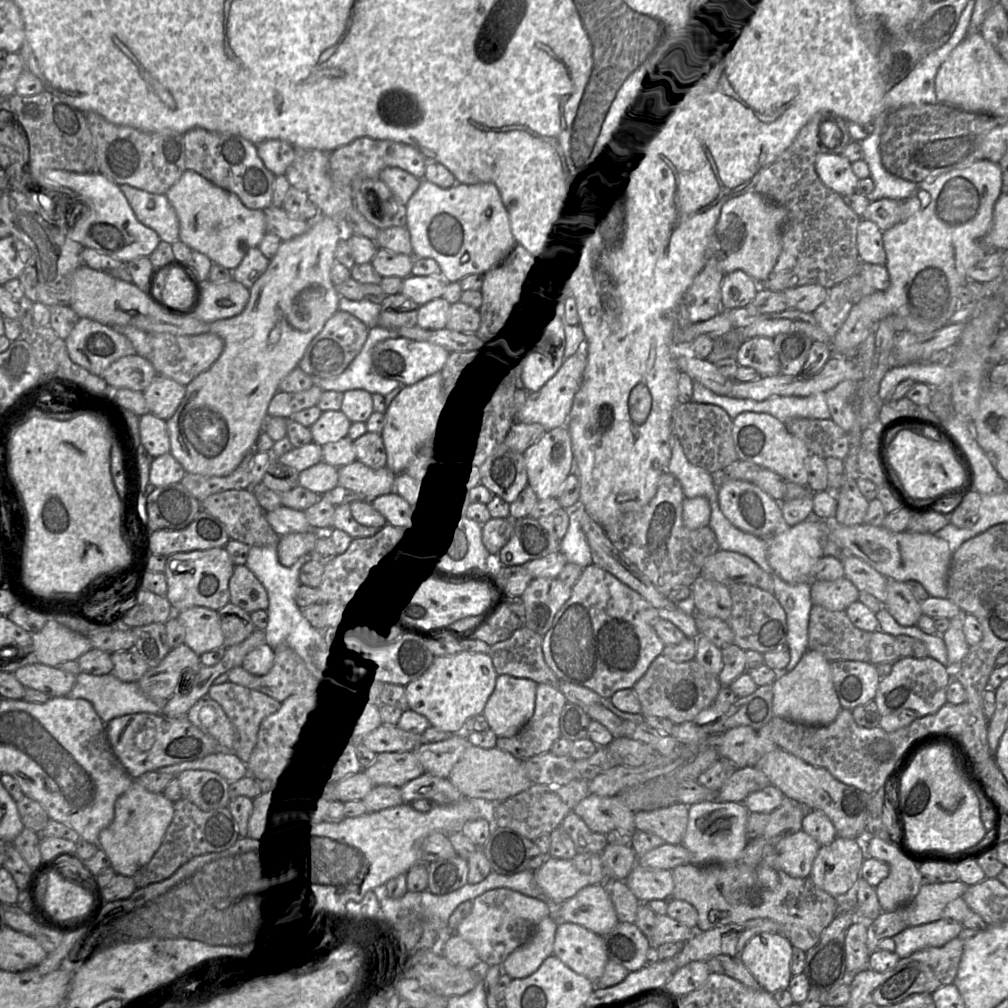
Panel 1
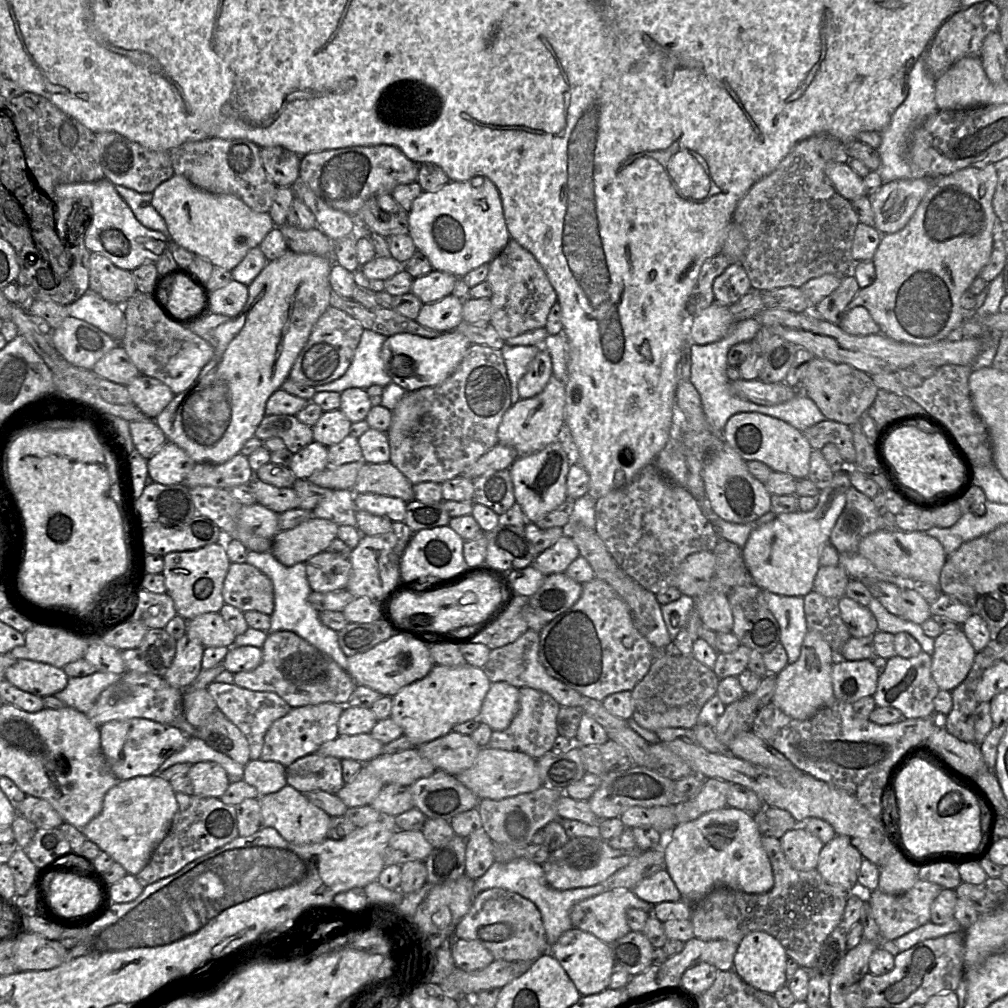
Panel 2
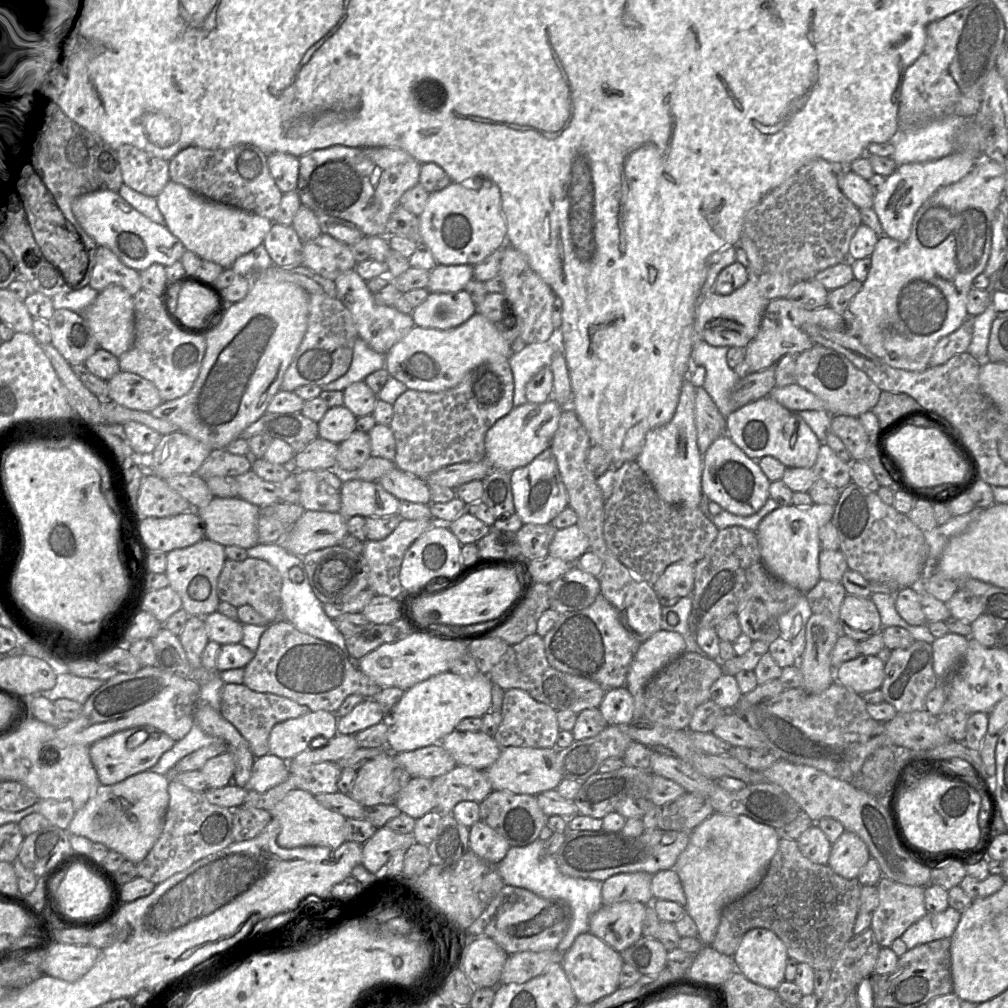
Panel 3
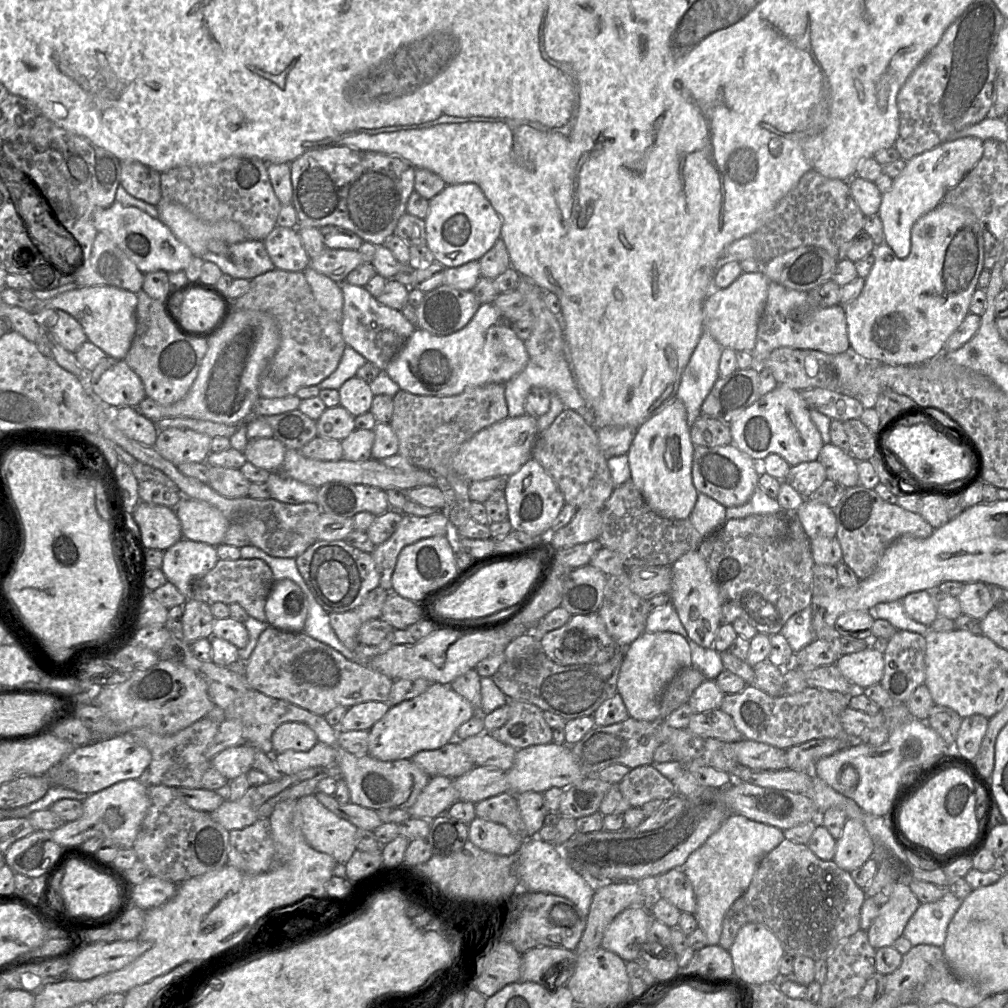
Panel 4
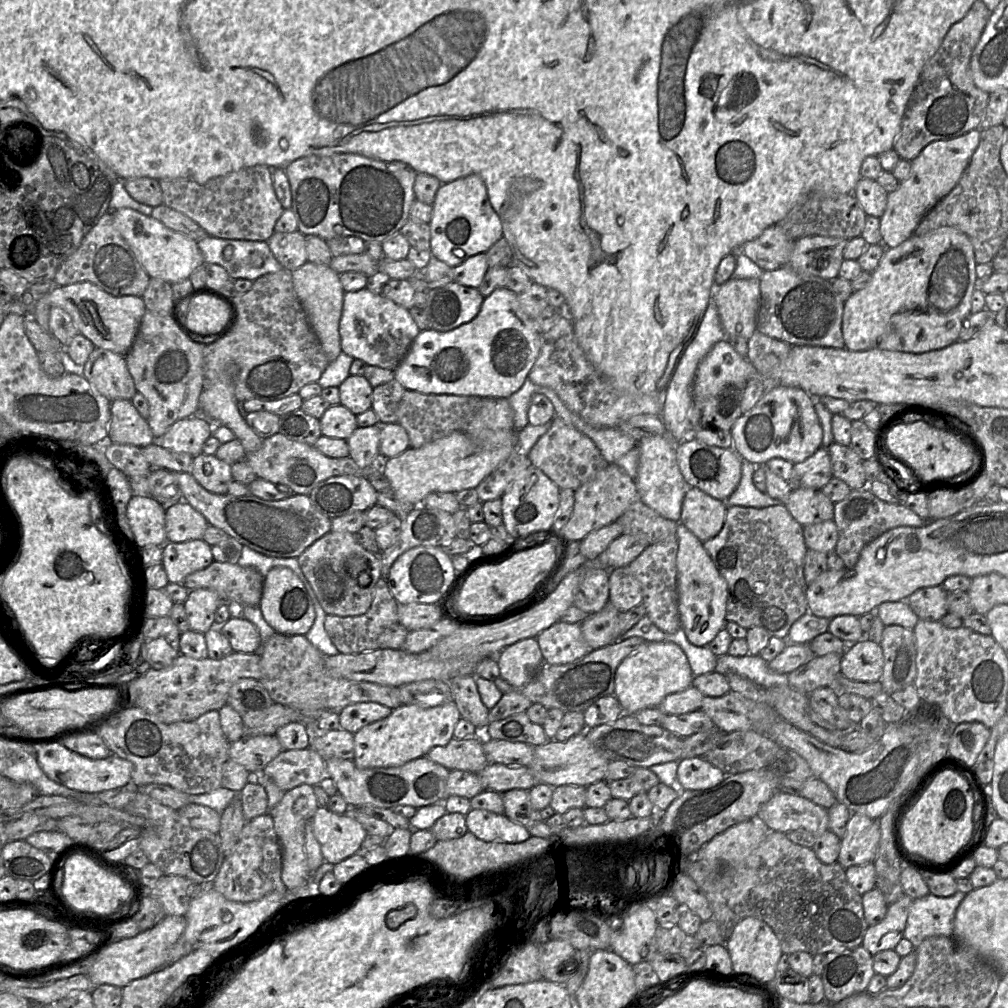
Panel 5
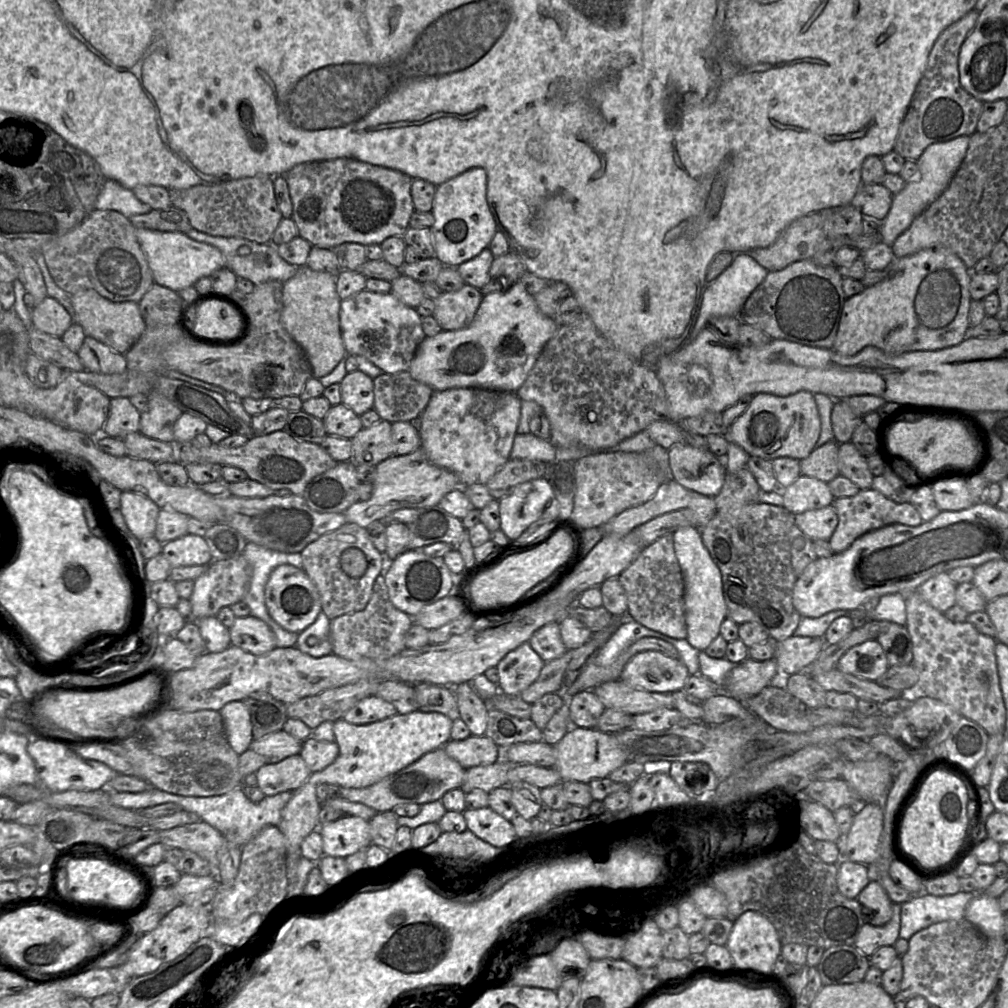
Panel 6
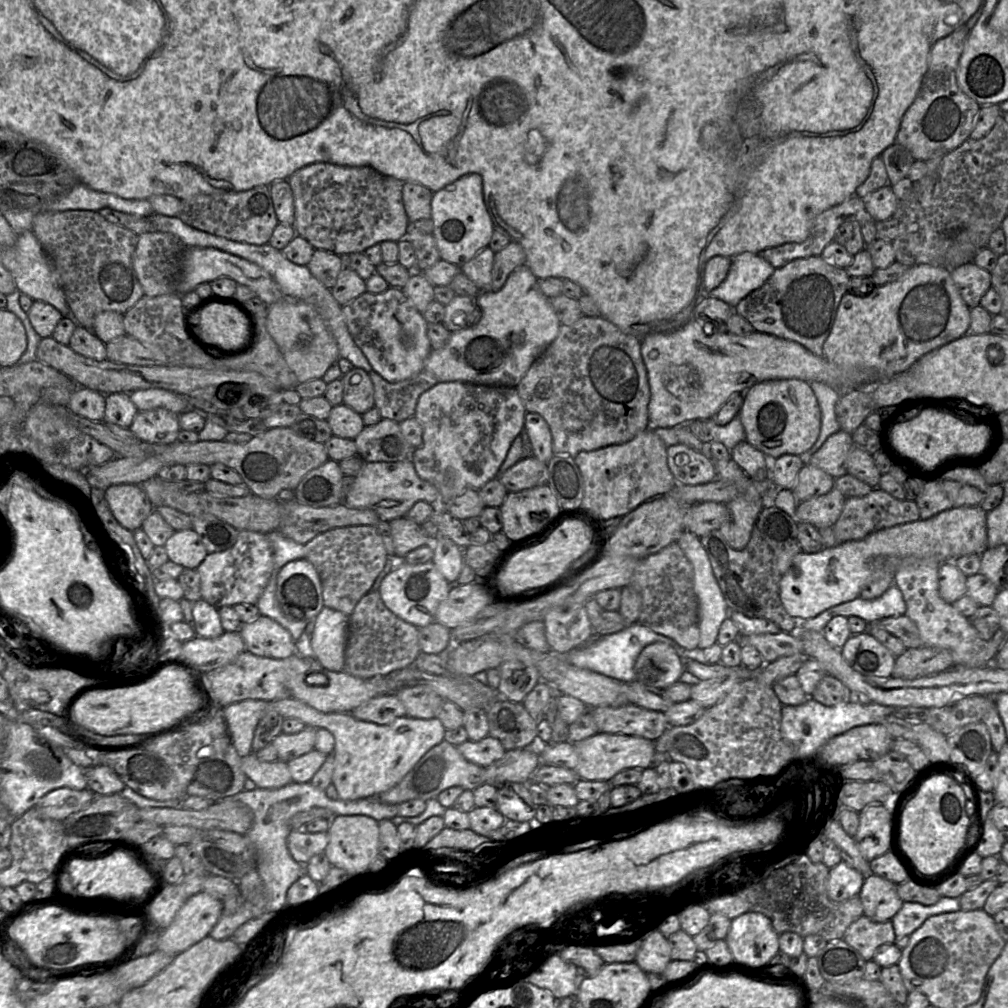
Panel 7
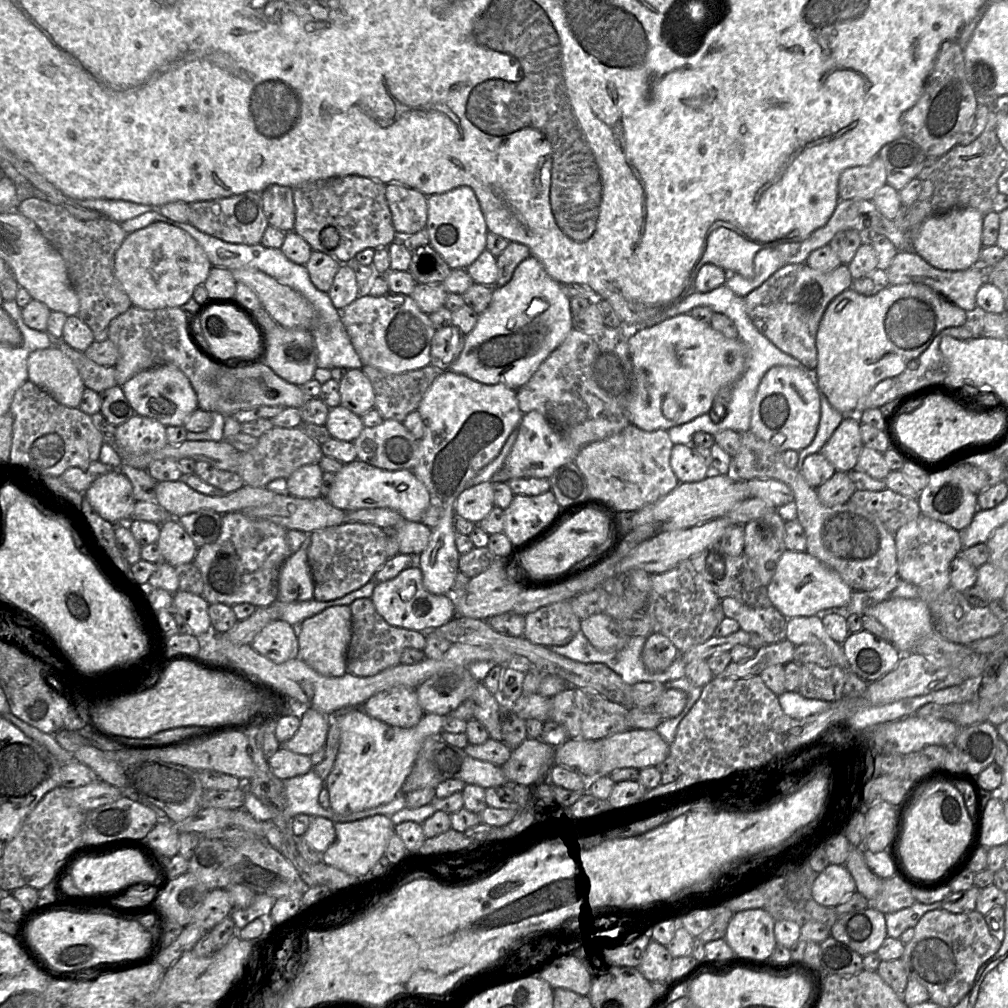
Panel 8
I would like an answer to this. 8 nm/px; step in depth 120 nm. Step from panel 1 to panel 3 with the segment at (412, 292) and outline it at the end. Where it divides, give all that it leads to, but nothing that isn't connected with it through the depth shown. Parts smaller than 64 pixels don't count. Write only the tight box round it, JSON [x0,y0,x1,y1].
[427,264,473,293]

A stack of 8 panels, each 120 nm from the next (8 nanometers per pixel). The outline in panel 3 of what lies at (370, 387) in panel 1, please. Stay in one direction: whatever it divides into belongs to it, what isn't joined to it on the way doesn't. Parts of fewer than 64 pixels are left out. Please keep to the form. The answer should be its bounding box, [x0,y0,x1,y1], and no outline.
[319,337,385,391]

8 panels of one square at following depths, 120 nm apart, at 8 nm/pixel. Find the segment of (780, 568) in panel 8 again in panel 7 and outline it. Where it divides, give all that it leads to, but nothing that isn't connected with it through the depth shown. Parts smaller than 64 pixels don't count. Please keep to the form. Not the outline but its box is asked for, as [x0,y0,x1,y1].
[780,506,987,621]

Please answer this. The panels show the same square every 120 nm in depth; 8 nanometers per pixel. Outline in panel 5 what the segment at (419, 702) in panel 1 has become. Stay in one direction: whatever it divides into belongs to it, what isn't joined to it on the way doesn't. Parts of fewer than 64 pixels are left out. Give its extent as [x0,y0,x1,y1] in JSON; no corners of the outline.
[353,701,461,769]

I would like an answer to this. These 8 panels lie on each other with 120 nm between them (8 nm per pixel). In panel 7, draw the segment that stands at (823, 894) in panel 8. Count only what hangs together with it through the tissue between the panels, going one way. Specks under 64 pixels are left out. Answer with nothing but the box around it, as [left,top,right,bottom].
[827,861,865,902]

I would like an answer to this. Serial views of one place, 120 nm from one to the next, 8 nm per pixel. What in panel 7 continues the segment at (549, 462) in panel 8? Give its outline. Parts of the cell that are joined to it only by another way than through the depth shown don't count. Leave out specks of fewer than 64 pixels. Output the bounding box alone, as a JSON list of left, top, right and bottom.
[524,412,554,463]

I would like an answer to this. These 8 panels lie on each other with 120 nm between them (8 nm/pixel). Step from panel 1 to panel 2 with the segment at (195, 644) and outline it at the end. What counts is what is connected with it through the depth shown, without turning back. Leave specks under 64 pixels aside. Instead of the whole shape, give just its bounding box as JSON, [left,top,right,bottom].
[187,612,236,647]

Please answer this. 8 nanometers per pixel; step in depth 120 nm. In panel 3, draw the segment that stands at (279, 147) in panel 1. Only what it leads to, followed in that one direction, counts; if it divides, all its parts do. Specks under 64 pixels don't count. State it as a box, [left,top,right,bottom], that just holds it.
[267,153,298,193]

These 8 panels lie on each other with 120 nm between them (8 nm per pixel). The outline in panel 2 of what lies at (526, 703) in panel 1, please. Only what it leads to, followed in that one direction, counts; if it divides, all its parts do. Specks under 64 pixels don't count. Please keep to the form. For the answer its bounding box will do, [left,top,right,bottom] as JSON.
[479,682,519,731]

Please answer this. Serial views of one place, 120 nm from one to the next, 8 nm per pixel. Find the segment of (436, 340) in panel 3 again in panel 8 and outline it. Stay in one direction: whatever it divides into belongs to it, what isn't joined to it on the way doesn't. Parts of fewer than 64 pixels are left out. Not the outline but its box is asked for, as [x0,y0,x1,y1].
[448,255,573,391]

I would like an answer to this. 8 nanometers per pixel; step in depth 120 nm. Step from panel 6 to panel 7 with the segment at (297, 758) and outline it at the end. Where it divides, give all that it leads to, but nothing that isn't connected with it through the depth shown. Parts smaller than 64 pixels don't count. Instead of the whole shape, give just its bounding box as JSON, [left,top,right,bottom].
[241,753,292,789]

